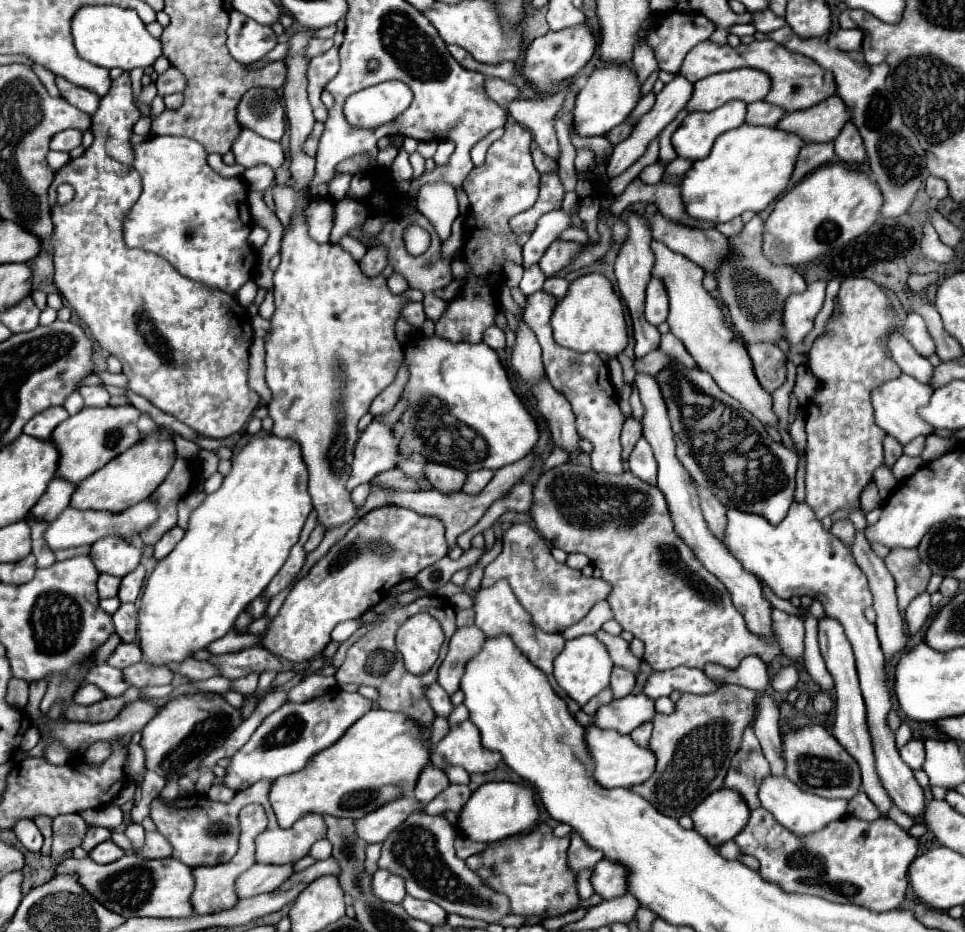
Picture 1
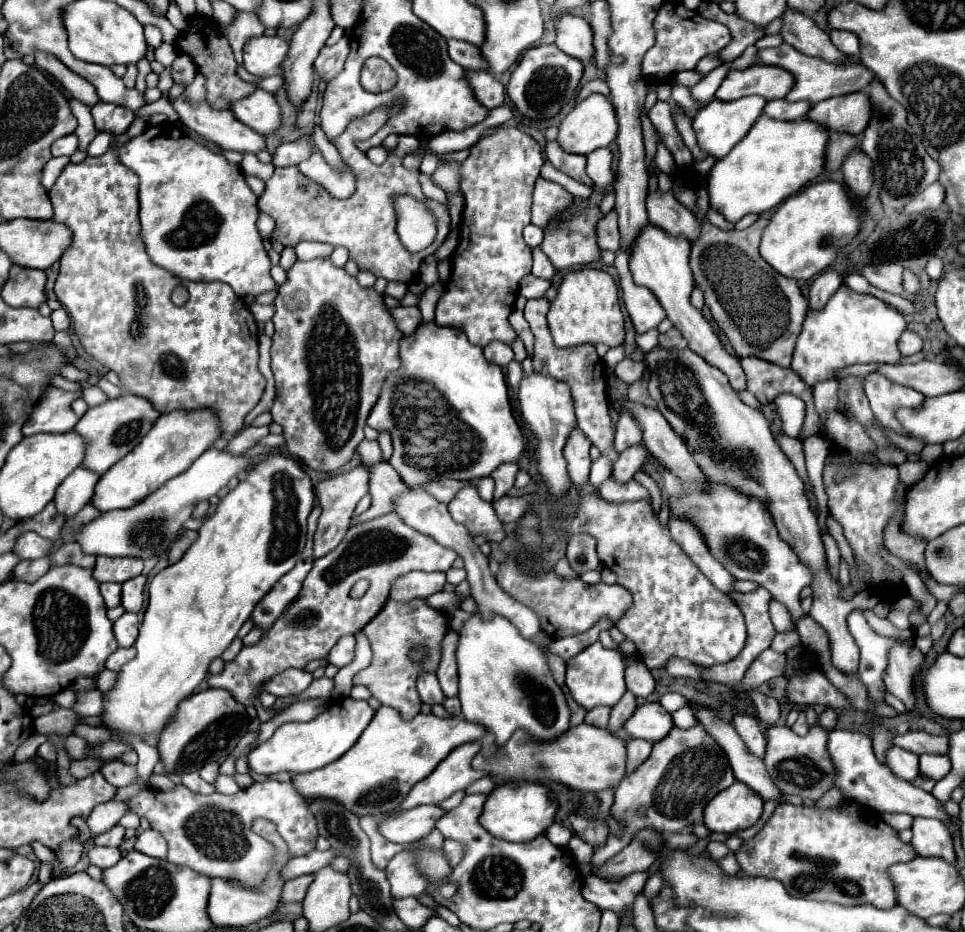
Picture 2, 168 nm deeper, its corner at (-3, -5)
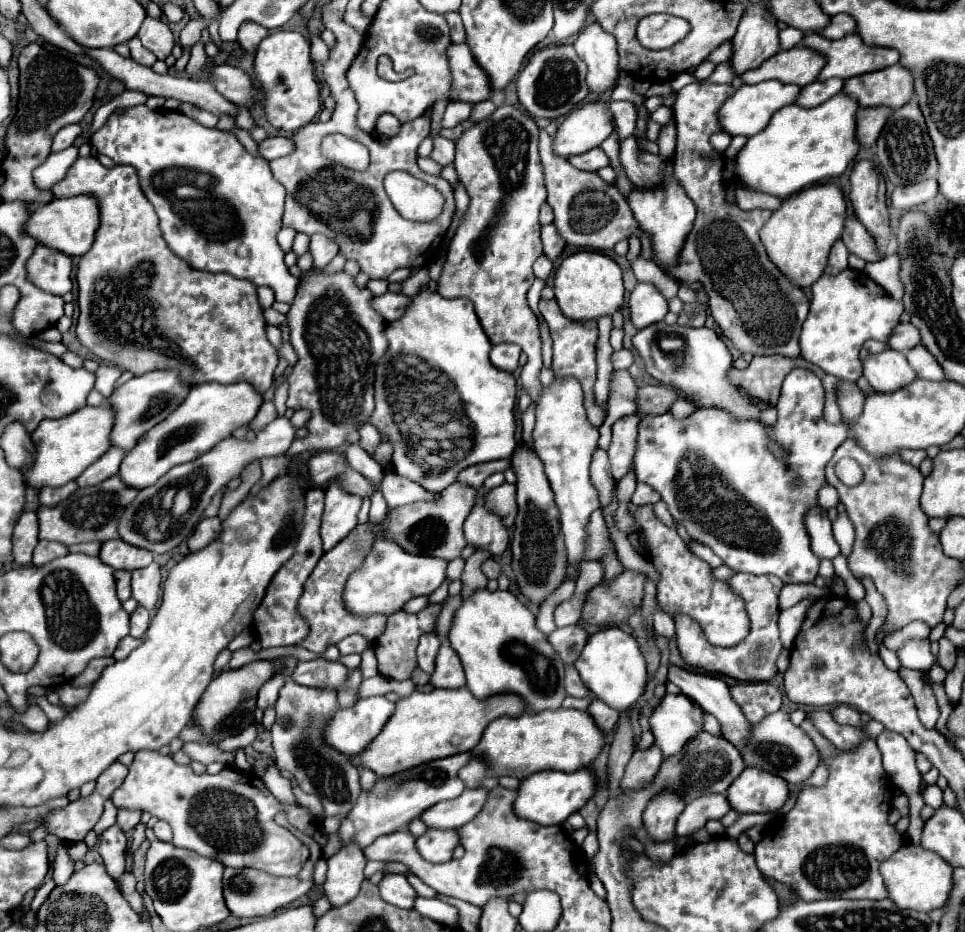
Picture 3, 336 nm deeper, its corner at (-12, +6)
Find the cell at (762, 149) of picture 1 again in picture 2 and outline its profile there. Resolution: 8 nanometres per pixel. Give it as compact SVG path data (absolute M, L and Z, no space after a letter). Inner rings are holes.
M761 115L745 139L711 169L707 181L711 207L723 213L731 223L737 223L747 213L771 211L823 173L827 139L829 131L823 131L817 123L807 123L807 119L779 121Z

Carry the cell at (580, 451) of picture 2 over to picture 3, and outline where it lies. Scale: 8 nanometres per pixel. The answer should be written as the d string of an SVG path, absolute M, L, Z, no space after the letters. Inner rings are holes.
M598 448L592 456L592 464L590 464L590 480L594 484L594 488L598 490L600 496L600 504L608 506L610 504L610 496L614 490L614 478L610 474L610 462L608 462L608 452L604 452L602 448Z

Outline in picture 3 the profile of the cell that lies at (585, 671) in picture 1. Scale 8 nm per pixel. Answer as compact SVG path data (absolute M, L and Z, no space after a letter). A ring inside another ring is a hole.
M608 628L608 630L592 634L588 638L588 644L584 646L580 658L574 662L574 666L580 672L580 678L582 678L584 686L598 700L606 702L610 708L626 710L644 692L644 684L646 684L644 654L640 652L640 646L634 640L634 636L622 632L620 628Z

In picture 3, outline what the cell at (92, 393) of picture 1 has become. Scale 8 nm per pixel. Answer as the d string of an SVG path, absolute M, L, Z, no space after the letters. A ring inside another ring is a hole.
M100 364L98 370L96 370L96 384L94 384L94 388L96 388L104 398L108 398L108 396L112 394L112 390L114 390L116 380L120 378L120 374L122 374L120 368Z

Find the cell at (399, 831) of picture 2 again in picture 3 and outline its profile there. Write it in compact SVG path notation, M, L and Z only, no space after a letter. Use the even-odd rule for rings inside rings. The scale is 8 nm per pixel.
M482 788L464 790L462 796L454 800L444 800L444 802L434 804L432 808L426 808L418 818L428 828L442 828L442 830L460 828L468 820L472 820L476 812L480 812L484 804L484 796L486 796L486 790Z

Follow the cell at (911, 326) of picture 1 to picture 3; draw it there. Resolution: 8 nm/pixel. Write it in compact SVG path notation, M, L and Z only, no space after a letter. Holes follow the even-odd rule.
M910 322L908 324L898 324L896 330L890 336L890 342L888 342L888 346L892 350L898 350L898 352L912 350L918 344L920 344L920 330Z

